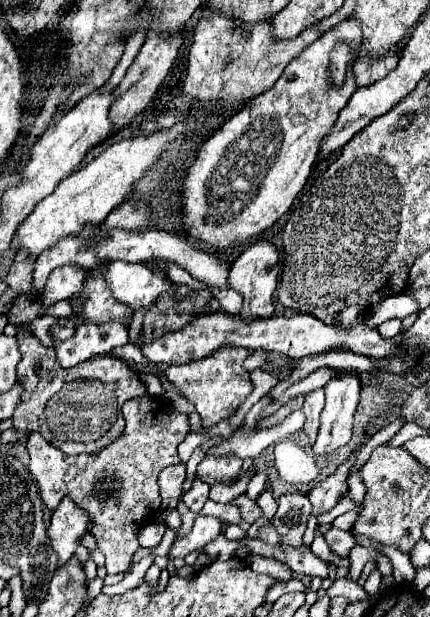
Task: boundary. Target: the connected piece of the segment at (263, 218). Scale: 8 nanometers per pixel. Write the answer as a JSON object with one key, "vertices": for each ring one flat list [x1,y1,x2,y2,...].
{"vertices":[[346,18,342,24,330,28,328,32,324,32,312,46,308,46,298,58,294,58,294,60,286,66,284,74,280,76,280,80,278,80,270,90,266,90,264,94,256,96,250,104,246,104,240,112,236,112,218,132,214,132,214,134,204,142,204,146,202,146,200,152,198,152,198,158,196,158,194,166,192,166,190,172,188,172,188,178,186,178,186,182,184,182,184,188,186,188,186,190,184,190,184,194,182,194,182,204,184,204,184,228,186,228,186,232,188,232,192,238,202,238,202,240,204,240,206,244,210,244,212,248,232,250,232,248,240,246,242,242,246,242,250,236,258,236,262,230,270,228,282,214,286,214,286,212,290,210,296,194,304,188,306,180,308,180,310,174,312,174,312,168,314,168,314,164,316,164,316,160,318,160,318,154,320,154,320,144,322,144,322,140,328,136,328,132,332,130,332,126,334,126,336,120,338,120,340,110,346,106,346,102,350,100,350,96,352,96,352,94,356,92,356,88,358,88,356,82,354,82,354,70,352,70,352,68,348,68,342,86,336,86,336,84,332,82,332,76,330,76,330,54,332,54,332,50,334,50,338,44,350,46,352,56,354,56,354,54,358,52,358,46,362,44,362,24,360,24,358,20,354,20,354,18]]}

